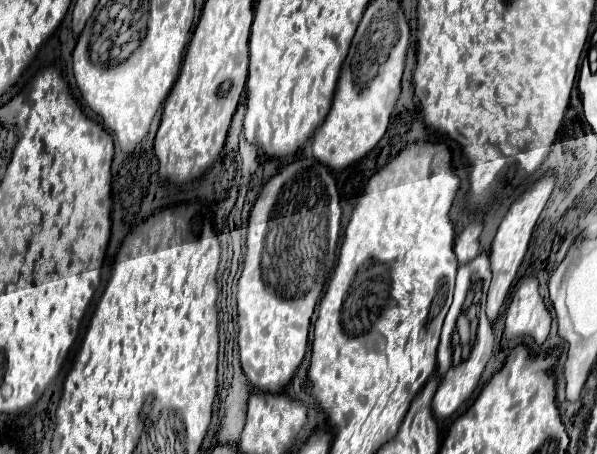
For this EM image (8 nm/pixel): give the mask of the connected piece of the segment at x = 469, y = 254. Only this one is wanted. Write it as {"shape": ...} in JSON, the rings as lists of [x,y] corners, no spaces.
{"shape":[[[474,222],[474,224],[466,226],[464,232],[456,238],[454,252],[456,252],[460,264],[466,264],[466,262],[474,260],[480,254],[480,244],[478,244],[480,232],[482,232],[482,224],[480,222]]]}

